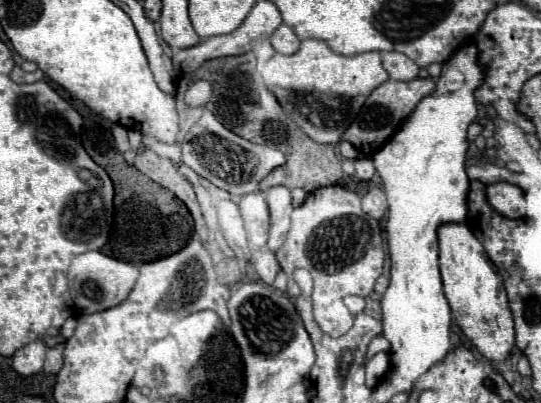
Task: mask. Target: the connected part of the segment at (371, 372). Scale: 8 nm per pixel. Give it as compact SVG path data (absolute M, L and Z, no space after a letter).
M389 353L373 355L365 363L365 369L367 369L367 387L375 387L385 377L385 373L389 369Z

